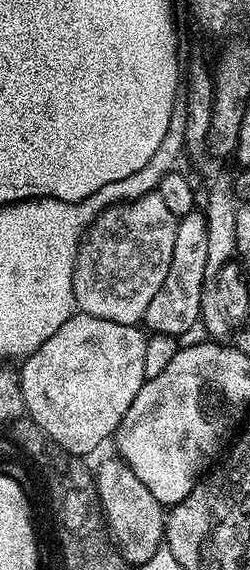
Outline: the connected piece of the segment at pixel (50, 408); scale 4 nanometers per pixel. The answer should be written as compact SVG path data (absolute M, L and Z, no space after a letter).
M84 313L72 315L61 329L57 329L57 333L53 333L53 337L49 337L49 341L45 341L45 345L26 356L18 368L23 406L30 422L71 455L87 457L106 439L108 442L118 431L125 413L129 413L129 405L133 405L133 397L137 397L147 379L145 355L148 336L139 330L138 326L118 324L117 321Z

